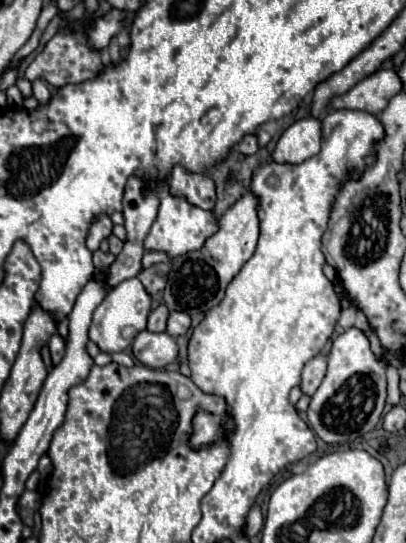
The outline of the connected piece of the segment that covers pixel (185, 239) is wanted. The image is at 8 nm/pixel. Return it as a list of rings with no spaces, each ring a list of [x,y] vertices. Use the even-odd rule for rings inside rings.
[[[164,192],[158,216],[144,240],[144,246],[146,250],[162,250],[172,258],[176,258],[190,250],[198,250],[206,242],[206,238],[210,238],[210,234],[214,234],[216,230],[218,230],[218,220],[212,210],[202,210],[190,204],[184,196],[174,196],[170,192]]]

